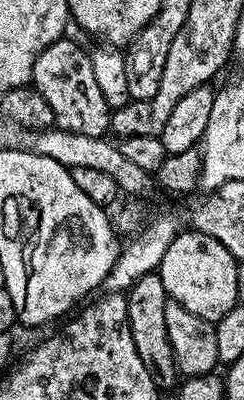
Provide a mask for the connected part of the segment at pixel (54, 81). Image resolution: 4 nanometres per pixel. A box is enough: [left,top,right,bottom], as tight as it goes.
[31,36,112,138]

